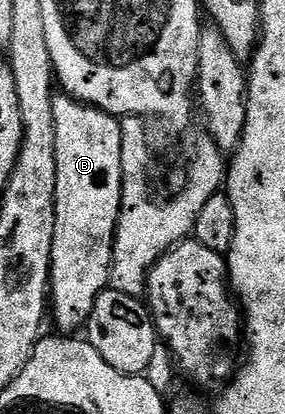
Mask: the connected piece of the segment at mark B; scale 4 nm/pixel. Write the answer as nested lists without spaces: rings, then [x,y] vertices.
[[[56,94],[52,97],[54,110],[54,150],[58,158],[58,182],[56,183],[56,205],[54,206],[54,246],[50,258],[50,316],[56,319],[56,324],[61,333],[76,334],[87,325],[90,314],[94,310],[94,302],[109,287],[112,278],[112,255],[114,254],[114,238],[120,217],[120,203],[122,202],[122,130],[121,121],[117,117],[104,112],[100,108],[93,108],[90,104],[82,104],[79,100],[72,99],[67,94]]]

